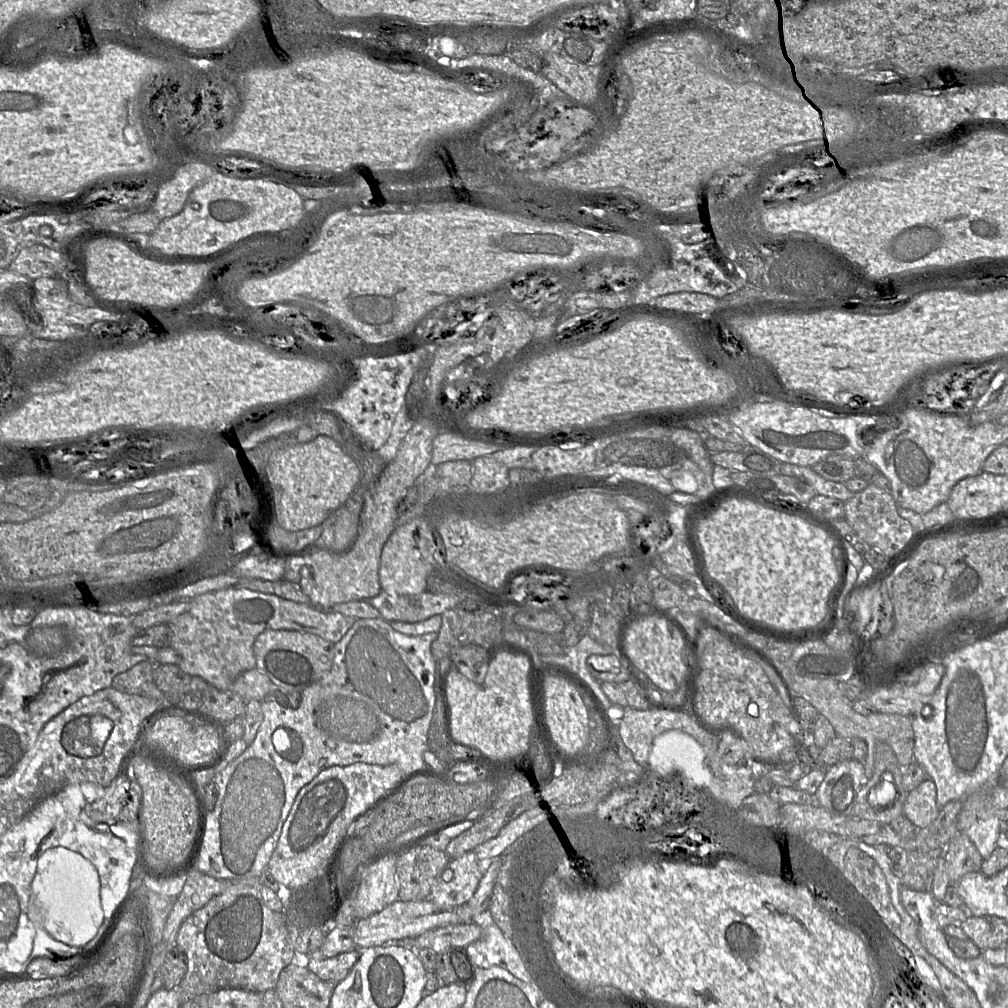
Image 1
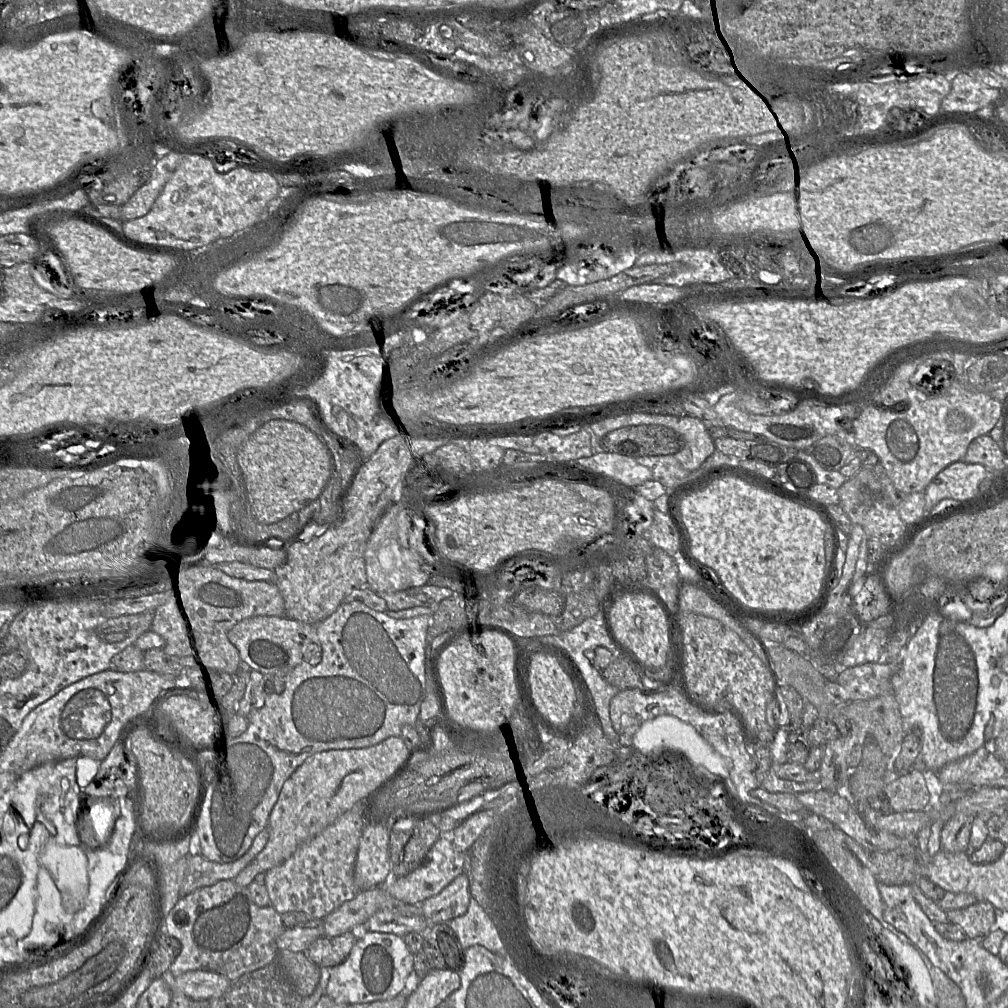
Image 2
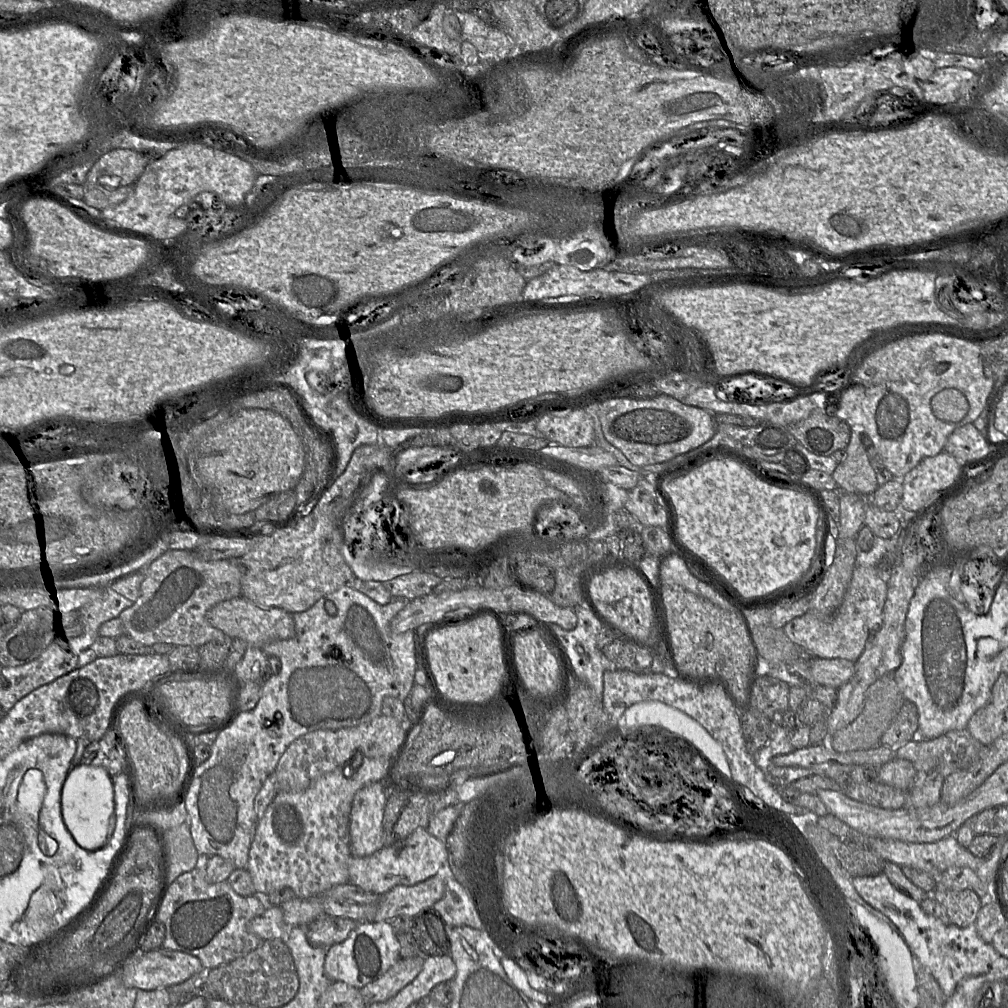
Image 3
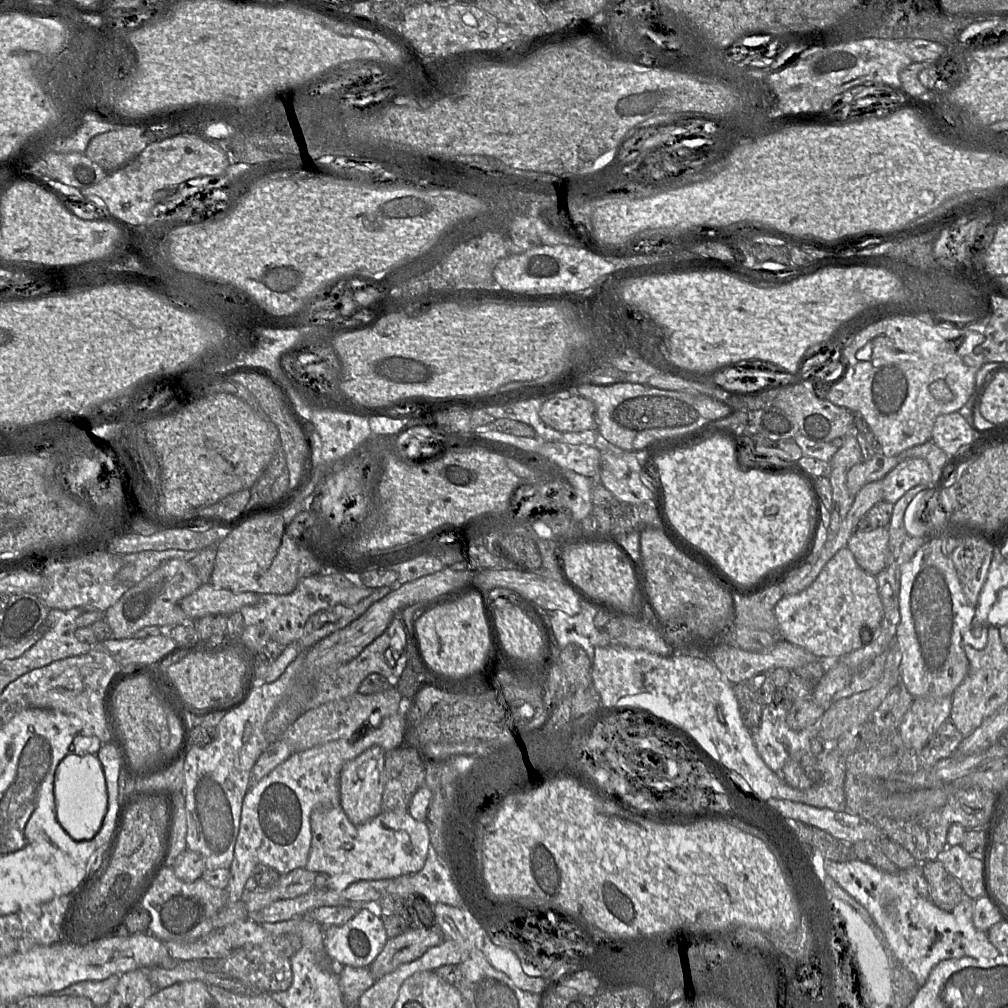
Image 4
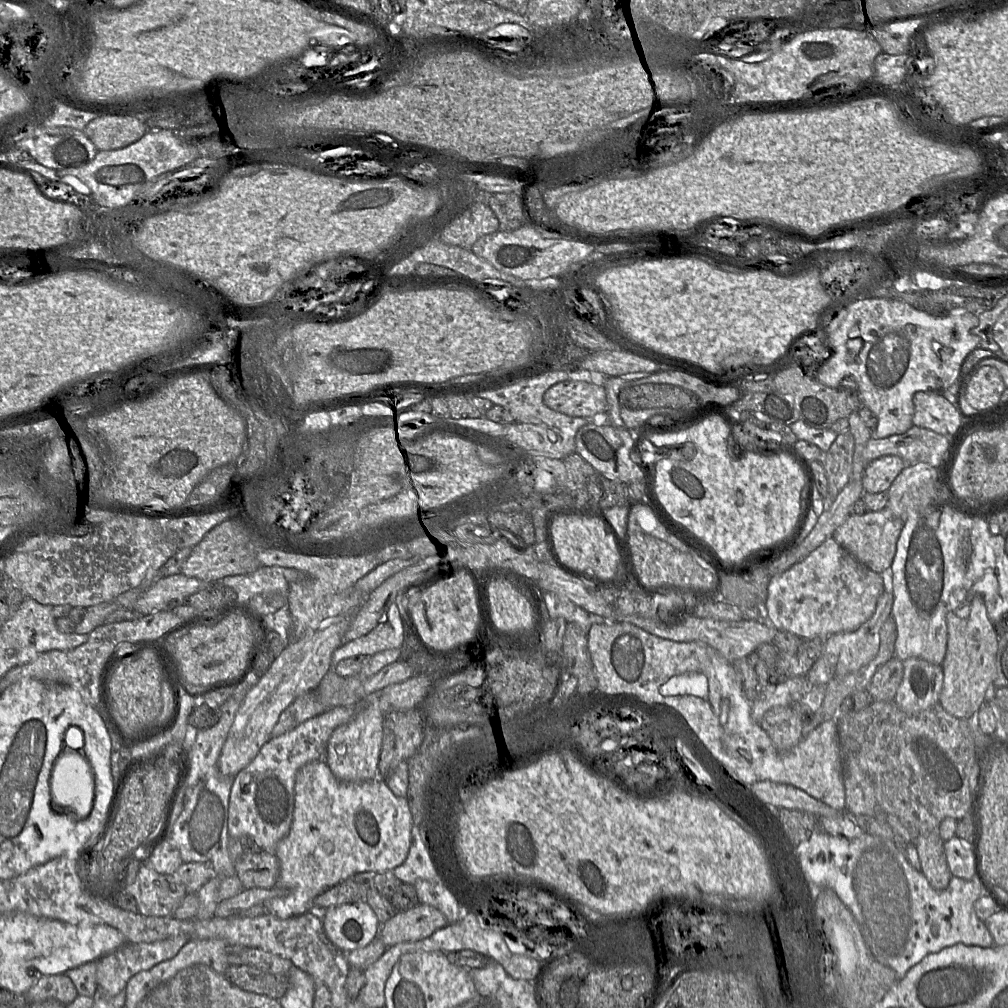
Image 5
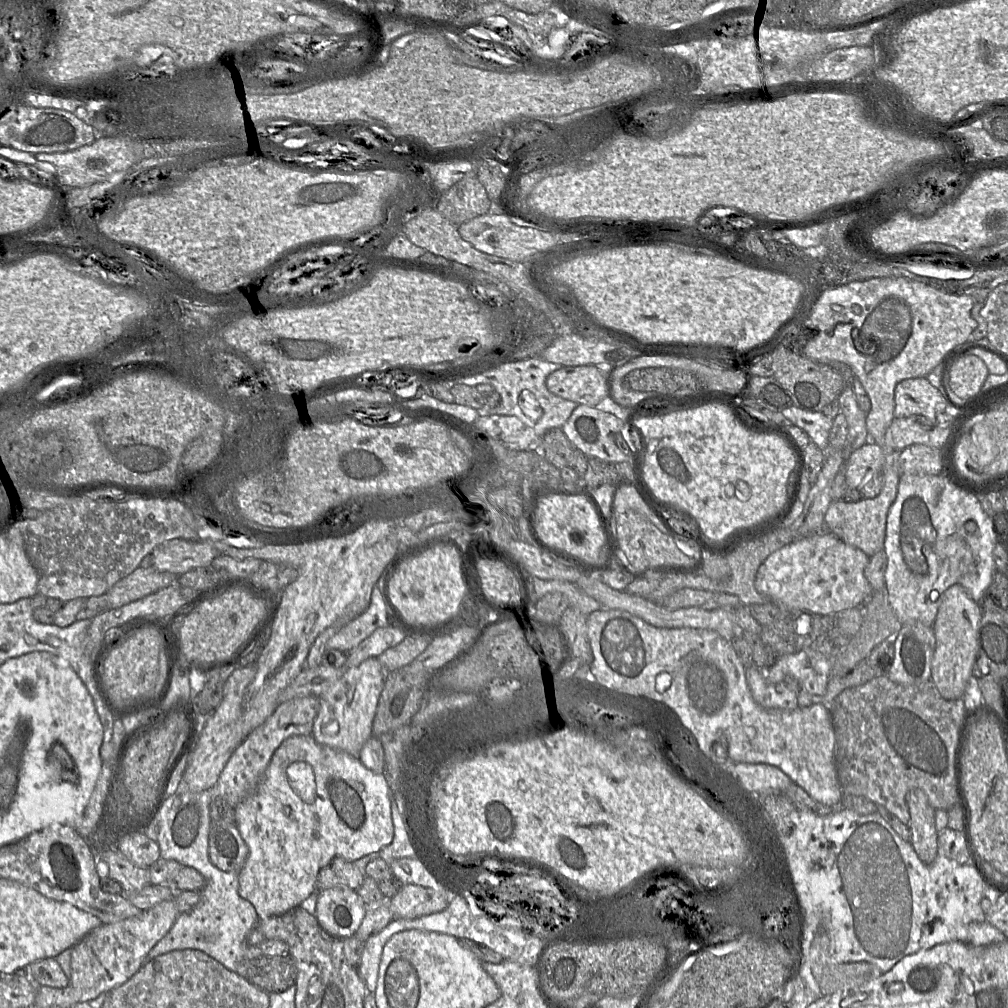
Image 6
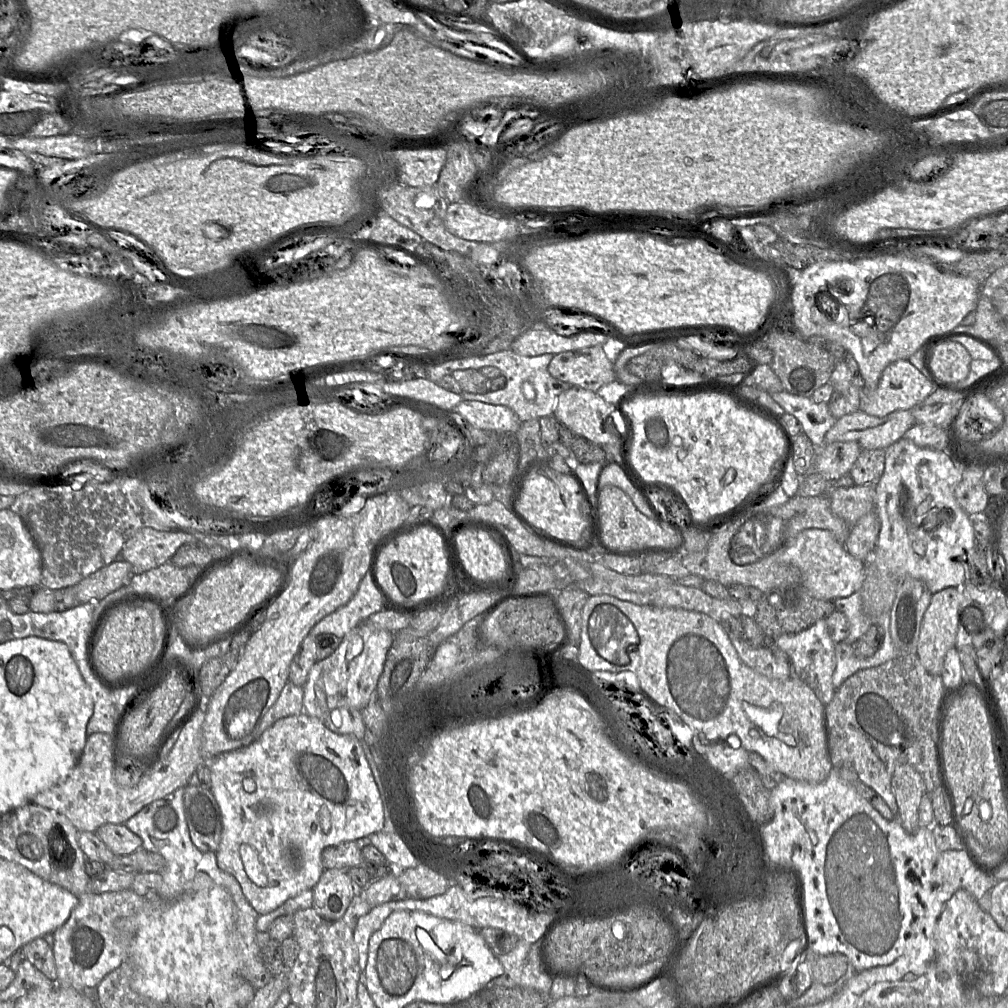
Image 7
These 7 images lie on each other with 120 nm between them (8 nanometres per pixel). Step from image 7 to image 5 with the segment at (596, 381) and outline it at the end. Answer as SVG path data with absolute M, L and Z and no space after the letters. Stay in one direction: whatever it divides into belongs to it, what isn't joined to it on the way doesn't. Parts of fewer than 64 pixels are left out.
M566 380L552 385L543 400L550 409L572 417L592 418L607 412L605 388L582 380Z

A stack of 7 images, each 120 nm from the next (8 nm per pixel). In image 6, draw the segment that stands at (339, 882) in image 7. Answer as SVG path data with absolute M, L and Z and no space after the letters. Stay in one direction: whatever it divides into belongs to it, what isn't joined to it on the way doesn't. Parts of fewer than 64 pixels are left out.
M347 886L317 891L316 918L330 935L342 940L359 929L367 908L358 892Z

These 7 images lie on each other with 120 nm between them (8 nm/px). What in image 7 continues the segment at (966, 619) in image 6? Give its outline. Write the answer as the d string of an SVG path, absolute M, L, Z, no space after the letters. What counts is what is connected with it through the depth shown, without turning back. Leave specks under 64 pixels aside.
M953 587L944 588L931 594L929 604L924 613L916 655L928 672L940 676L947 652L959 646L972 646L975 633L963 626L962 610L959 603L967 599L962 591Z

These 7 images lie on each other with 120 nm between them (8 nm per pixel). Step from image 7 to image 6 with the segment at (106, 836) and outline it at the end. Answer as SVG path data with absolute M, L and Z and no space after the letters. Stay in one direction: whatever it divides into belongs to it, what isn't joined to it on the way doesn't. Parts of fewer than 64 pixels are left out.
M144 833L126 836L117 845L116 850L132 863L144 868L149 868L161 859L159 845Z

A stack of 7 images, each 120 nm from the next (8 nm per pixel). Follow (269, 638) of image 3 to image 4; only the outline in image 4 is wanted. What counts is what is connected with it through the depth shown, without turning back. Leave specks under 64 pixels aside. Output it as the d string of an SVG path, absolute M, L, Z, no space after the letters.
M206 583L184 597L181 608L190 619L197 619L208 615L232 614L244 606L256 604L258 600L257 593L235 593Z

